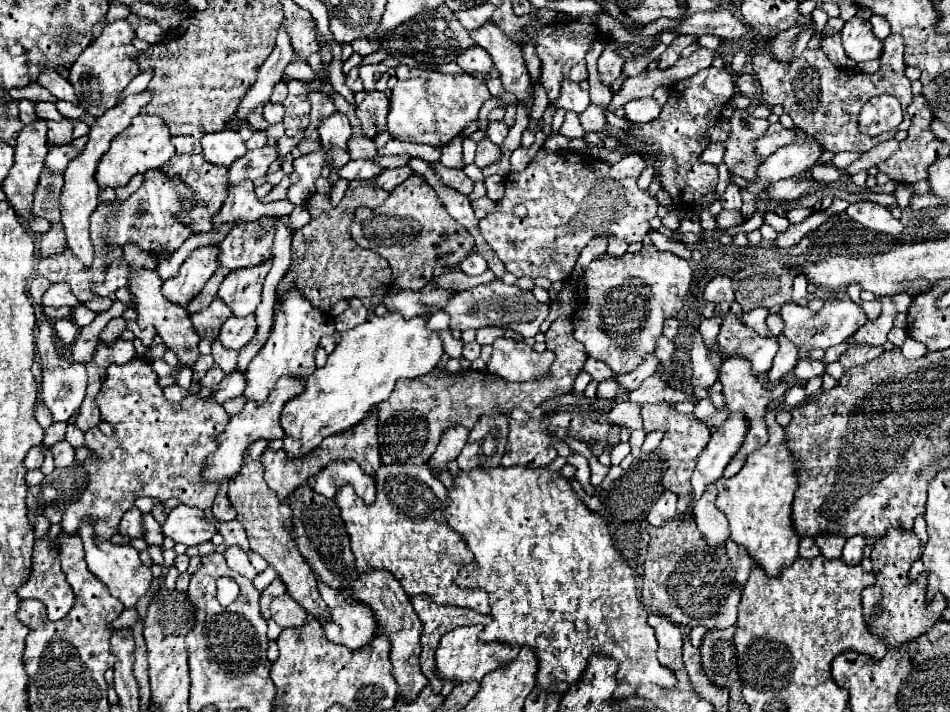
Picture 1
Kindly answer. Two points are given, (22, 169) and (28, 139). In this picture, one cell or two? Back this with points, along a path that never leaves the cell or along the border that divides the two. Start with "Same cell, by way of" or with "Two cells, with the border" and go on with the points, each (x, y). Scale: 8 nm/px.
Same cell, by way of (22, 161)

